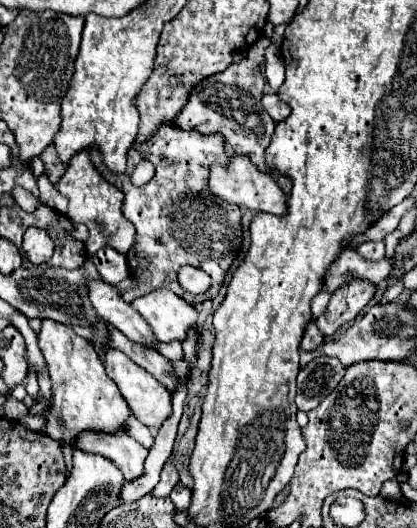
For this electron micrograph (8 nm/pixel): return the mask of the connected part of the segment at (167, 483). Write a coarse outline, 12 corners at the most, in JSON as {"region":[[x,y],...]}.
{"region":[[172,461],[164,465],[152,495],[168,497],[178,483],[178,469]]}

